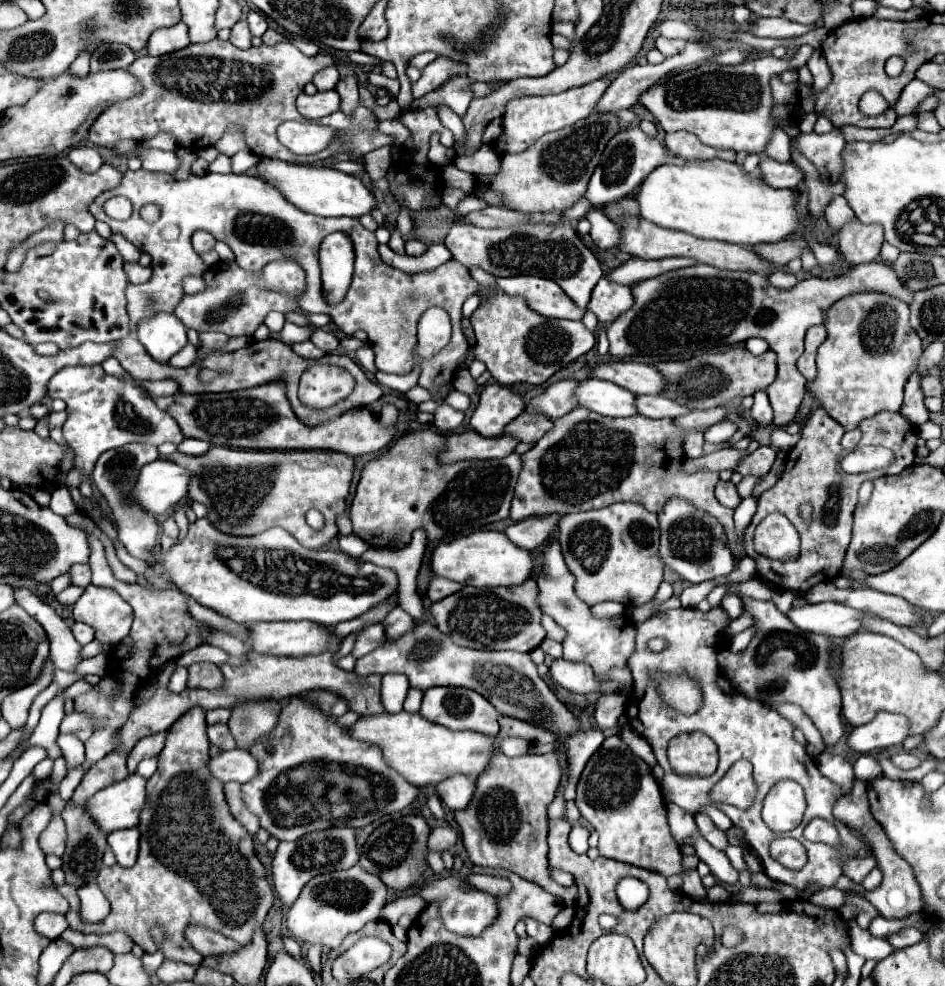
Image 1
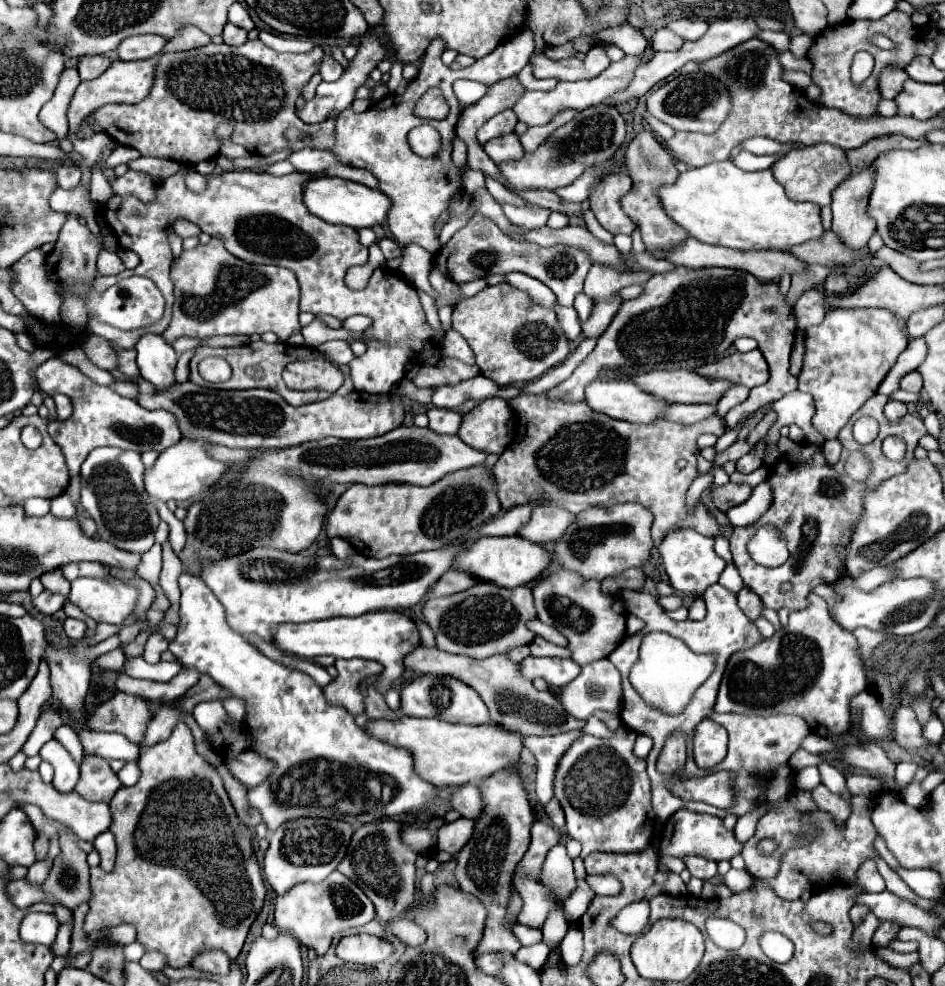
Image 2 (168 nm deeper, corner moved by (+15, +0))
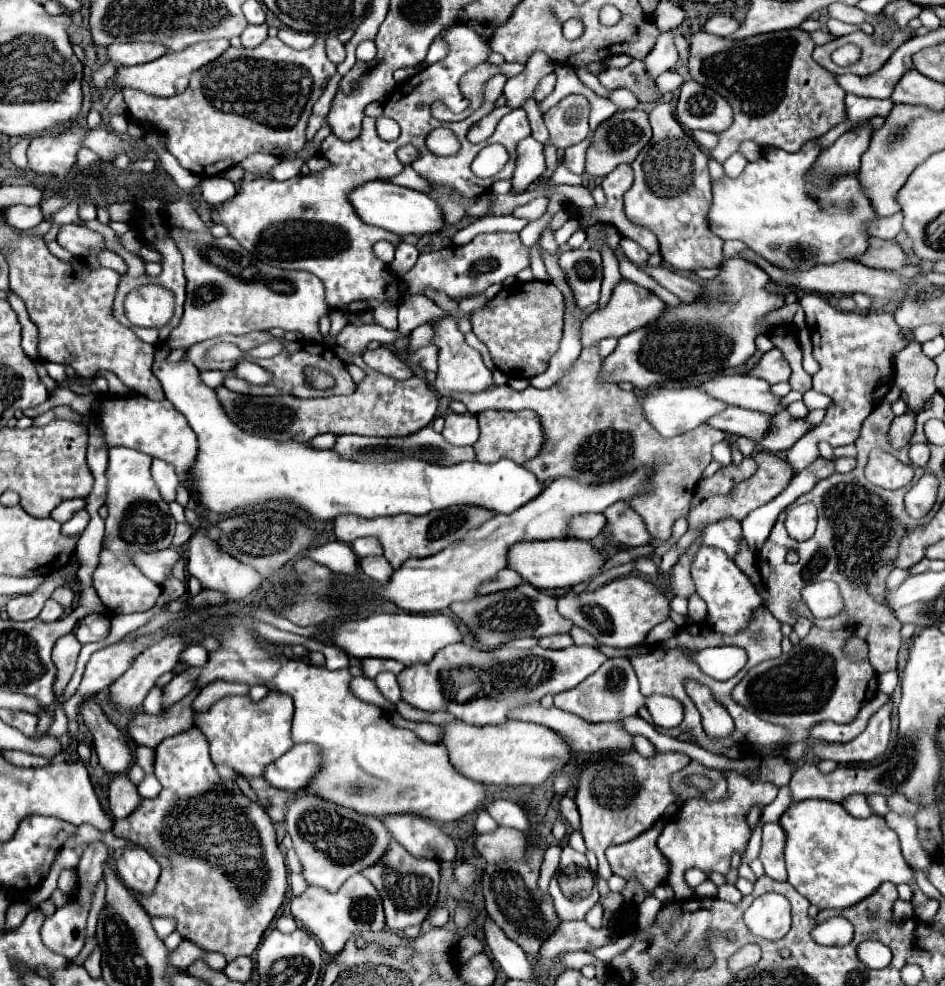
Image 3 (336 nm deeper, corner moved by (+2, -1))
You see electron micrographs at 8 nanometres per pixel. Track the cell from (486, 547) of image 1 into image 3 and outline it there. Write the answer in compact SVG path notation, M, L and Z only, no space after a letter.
M553 539L553 541L529 541L529 543L515 543L509 549L509 563L507 567L519 571L525 583L537 589L567 589L585 579L591 579L599 573L603 565L603 555L591 547L587 541L581 539Z

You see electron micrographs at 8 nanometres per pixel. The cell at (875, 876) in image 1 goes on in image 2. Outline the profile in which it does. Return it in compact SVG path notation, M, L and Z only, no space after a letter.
M866 862L866 866L860 868L860 878L856 878L854 884L864 886L866 892L882 892L886 888L884 878L878 874L874 862Z

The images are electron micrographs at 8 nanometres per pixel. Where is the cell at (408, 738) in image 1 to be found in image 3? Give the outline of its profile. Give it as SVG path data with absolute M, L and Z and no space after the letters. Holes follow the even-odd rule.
M459 719L443 725L441 743L449 751L449 759L457 773L485 785L541 785L551 773L571 759L565 739L545 725L525 721L505 721L499 725L475 727ZM499 779L499 781L479 781Z

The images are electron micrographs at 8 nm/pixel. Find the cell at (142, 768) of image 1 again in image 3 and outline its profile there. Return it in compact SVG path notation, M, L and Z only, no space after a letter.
M149 773L149 775L143 777L143 781L137 785L137 789L139 789L139 795L141 795L141 797L153 799L153 797L159 795L159 791L161 791L161 783L157 781L157 777L155 777L153 773Z

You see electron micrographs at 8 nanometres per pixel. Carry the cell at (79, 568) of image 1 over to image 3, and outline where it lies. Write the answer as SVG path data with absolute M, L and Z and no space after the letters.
M59 587L59 589L55 589L53 599L55 599L57 603L61 603L63 607L71 607L71 603L73 603L73 599L75 599L75 593L73 593L69 587Z

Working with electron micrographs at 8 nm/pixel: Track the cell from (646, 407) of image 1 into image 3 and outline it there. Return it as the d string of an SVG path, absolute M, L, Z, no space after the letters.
M727 407L727 411L713 415L713 419L709 419L709 425L725 433L743 435L743 437L759 441L771 427L771 415L747 411L741 407Z

